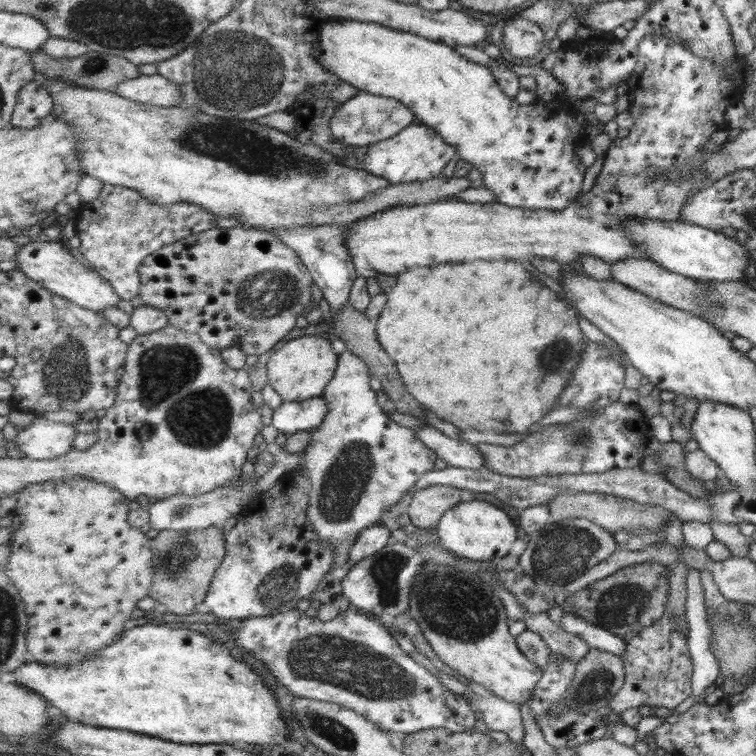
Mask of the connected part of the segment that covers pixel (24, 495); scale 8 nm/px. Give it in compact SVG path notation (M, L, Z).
M74 476L71 480L50 480L43 485L32 484L18 494L15 508L11 511L14 539L10 545L11 551L7 558L8 562L3 567L16 587L20 589L20 595L24 597L29 615L27 643L31 659L45 664L68 667L80 663L83 659L88 659L91 655L96 655L100 650L105 650L109 645L116 643L117 640L121 640L125 636L125 622L133 618L137 602L141 598L149 596L149 590L155 582L155 570L157 570L155 562L153 562L153 550L151 550L153 538L146 536L141 528L130 526L127 522L131 502L131 499L125 497L125 493L112 488L112 485L84 476Z

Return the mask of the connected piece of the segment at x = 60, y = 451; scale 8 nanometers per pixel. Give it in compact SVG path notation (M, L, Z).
M39 419L18 432L15 442L23 456L35 460L51 460L67 455L74 448L75 424L56 424Z

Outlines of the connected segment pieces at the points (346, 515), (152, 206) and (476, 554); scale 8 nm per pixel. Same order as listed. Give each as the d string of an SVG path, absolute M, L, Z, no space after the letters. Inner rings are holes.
M346 349L338 360L336 376L325 388L328 413L319 428L311 431L311 440L305 448L304 459L299 468L308 472L312 480L312 502L308 508L308 519L315 525L320 541L336 548L334 568L351 561L351 546L366 528L377 525L392 511L423 475L435 468L438 454L429 448L411 428L395 424L377 402L376 392L369 384L368 365L357 354Z
M114 184L104 185L100 195L84 203L76 213L80 257L97 269L123 300L133 300L140 294L140 266L149 255L189 235L218 226L218 216L197 204L160 205L132 188Z
M471 498L464 499L443 515L436 534L442 546L471 560L494 560L497 556L507 556L519 538L517 526L507 512L485 500Z

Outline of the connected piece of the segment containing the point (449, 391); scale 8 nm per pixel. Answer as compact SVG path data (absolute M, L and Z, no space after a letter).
M509 259L473 260L473 262L456 260L449 264L439 264L435 268L413 268L401 274L397 286L393 288L391 294L388 294L387 304L376 323L376 331L379 342L397 364L409 393L415 396L417 402L459 429L499 435L527 434L529 426L533 426L549 411L560 406L558 401L564 395L565 388L569 388L569 382L575 376L573 372L581 364L581 356L585 356L584 342L587 340L579 328L576 309L572 308L566 299L559 298L551 288L541 283L537 276L523 268L520 261Z

